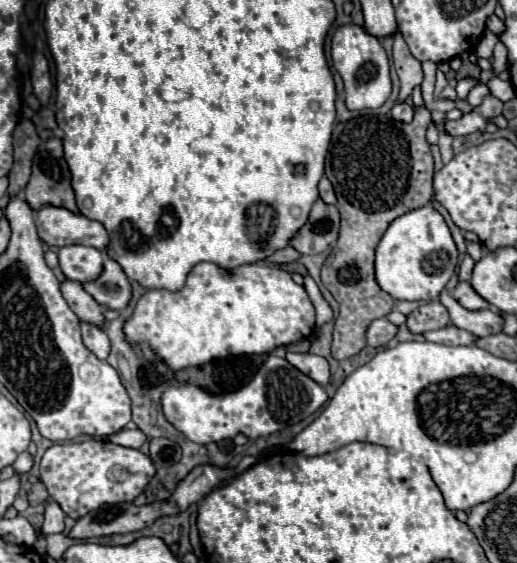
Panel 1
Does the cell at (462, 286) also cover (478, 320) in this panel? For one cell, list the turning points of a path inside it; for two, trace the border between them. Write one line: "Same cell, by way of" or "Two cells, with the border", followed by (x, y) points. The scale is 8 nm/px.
Two cells, with the border (450, 292), (450, 294), (461, 305), (463, 305), (463, 307), (465, 307), (465, 309), (470, 309), (471, 311), (480, 311), (481, 309), (493, 309)

